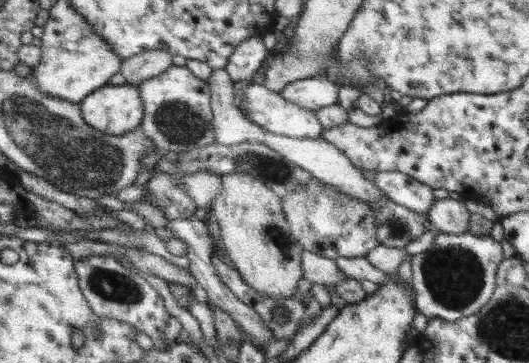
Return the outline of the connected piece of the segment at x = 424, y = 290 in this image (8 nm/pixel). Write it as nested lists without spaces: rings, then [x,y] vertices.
[[[437,234],[427,252],[413,256],[414,272],[411,281],[420,312],[428,319],[439,318],[445,322],[475,316],[491,300],[497,286],[496,272],[503,257],[501,244],[490,236]]]

